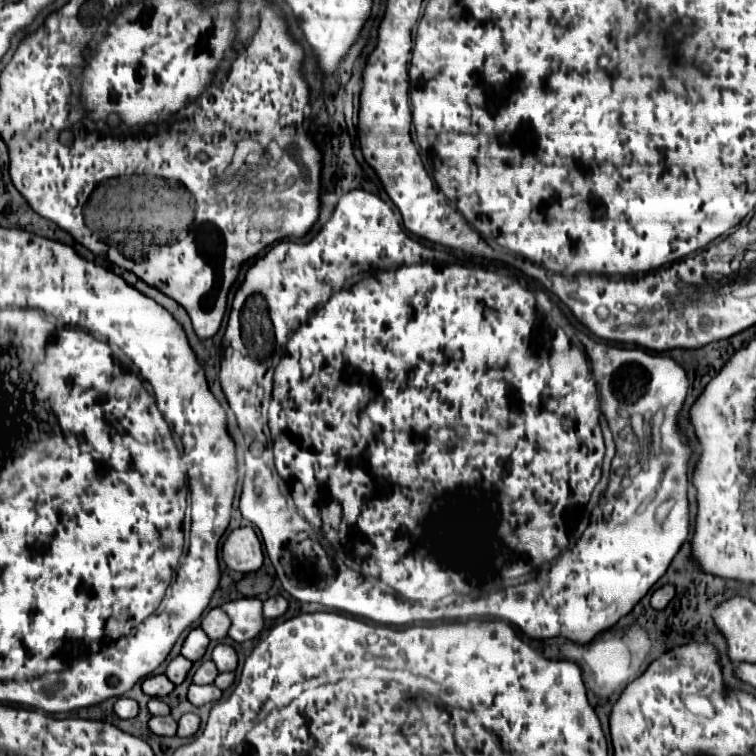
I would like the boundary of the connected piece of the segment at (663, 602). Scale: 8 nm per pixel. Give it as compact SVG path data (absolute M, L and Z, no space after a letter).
M667 584L667 586L659 588L659 590L655 590L653 596L651 596L651 608L655 608L655 610L663 610L663 608L671 602L673 594L675 594L675 588L673 588L671 584Z

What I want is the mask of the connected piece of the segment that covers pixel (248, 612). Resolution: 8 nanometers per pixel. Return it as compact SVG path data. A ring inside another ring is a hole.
M241 598L235 602L223 604L223 612L231 618L229 638L235 642L245 642L255 638L263 628L263 614L261 614L261 600L257 598Z

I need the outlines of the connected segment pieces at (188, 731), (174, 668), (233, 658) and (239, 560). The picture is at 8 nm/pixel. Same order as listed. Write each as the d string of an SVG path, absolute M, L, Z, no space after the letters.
M183 714L177 724L179 724L177 736L179 738L189 738L189 736L193 736L199 730L199 716L195 716L195 714Z
M177 656L177 658L173 658L173 660L169 662L169 666L167 666L167 670L165 670L165 676L167 676L173 684L181 684L181 682L185 680L189 668L191 668L191 660L187 660L187 658L183 658L183 656Z
M217 644L211 652L211 660L215 662L219 672L233 672L237 668L237 654L227 644Z
M251 526L233 530L223 544L223 560L235 572L255 572L263 564L261 542Z

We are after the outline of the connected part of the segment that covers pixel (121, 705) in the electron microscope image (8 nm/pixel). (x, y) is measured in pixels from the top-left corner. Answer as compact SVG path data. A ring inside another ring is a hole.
M125 696L117 698L117 702L115 702L113 708L115 708L115 714L117 714L119 718L135 718L135 716L139 714L137 702L131 700L131 698L125 698Z

